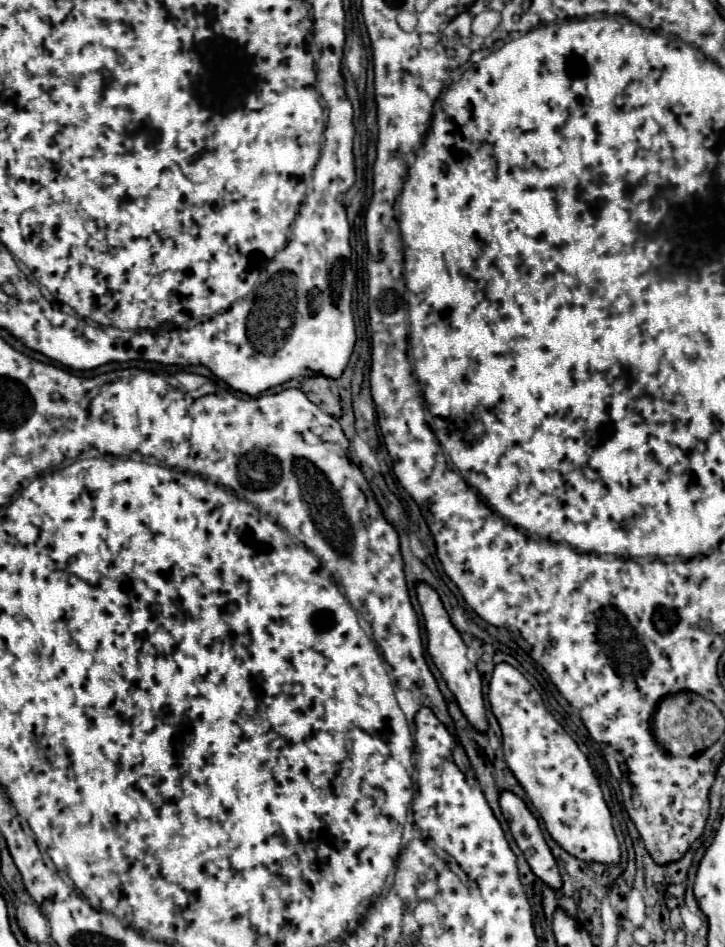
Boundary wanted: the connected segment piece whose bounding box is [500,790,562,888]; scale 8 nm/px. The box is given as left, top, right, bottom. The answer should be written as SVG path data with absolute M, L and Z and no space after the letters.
M504 790L504 794L500 794L500 808L502 808L502 814L510 826L510 832L514 836L516 844L520 846L520 850L524 852L526 862L530 864L532 872L540 880L544 880L548 886L560 888L562 880L560 880L556 860L540 832L538 820L532 816L532 812L524 804L524 800L520 796L512 794L510 790Z

